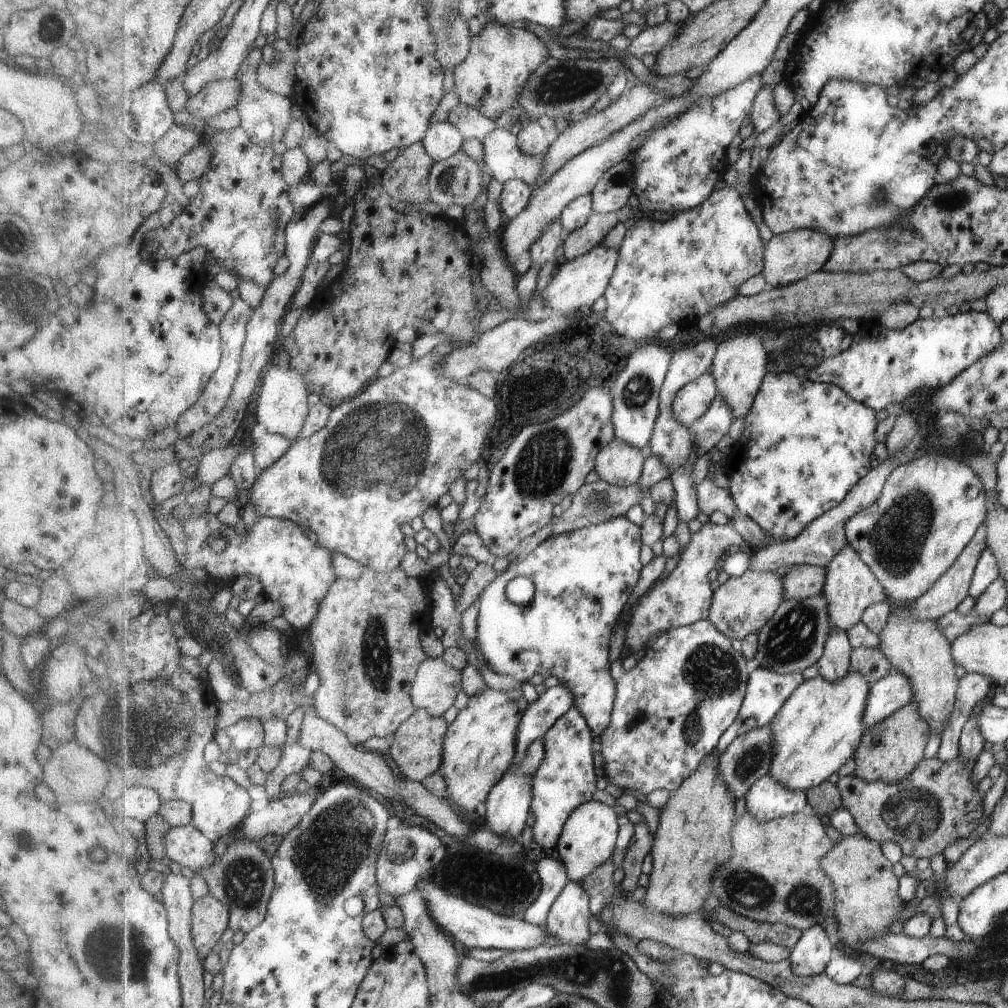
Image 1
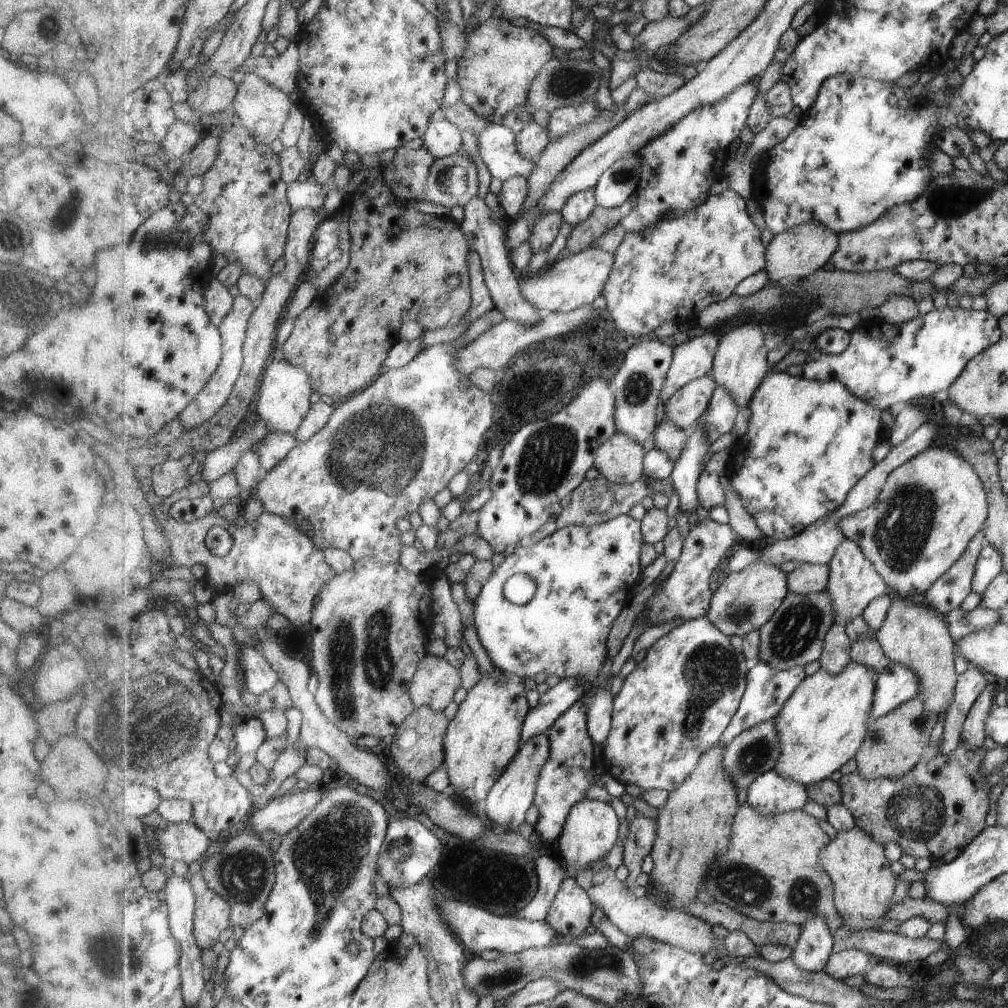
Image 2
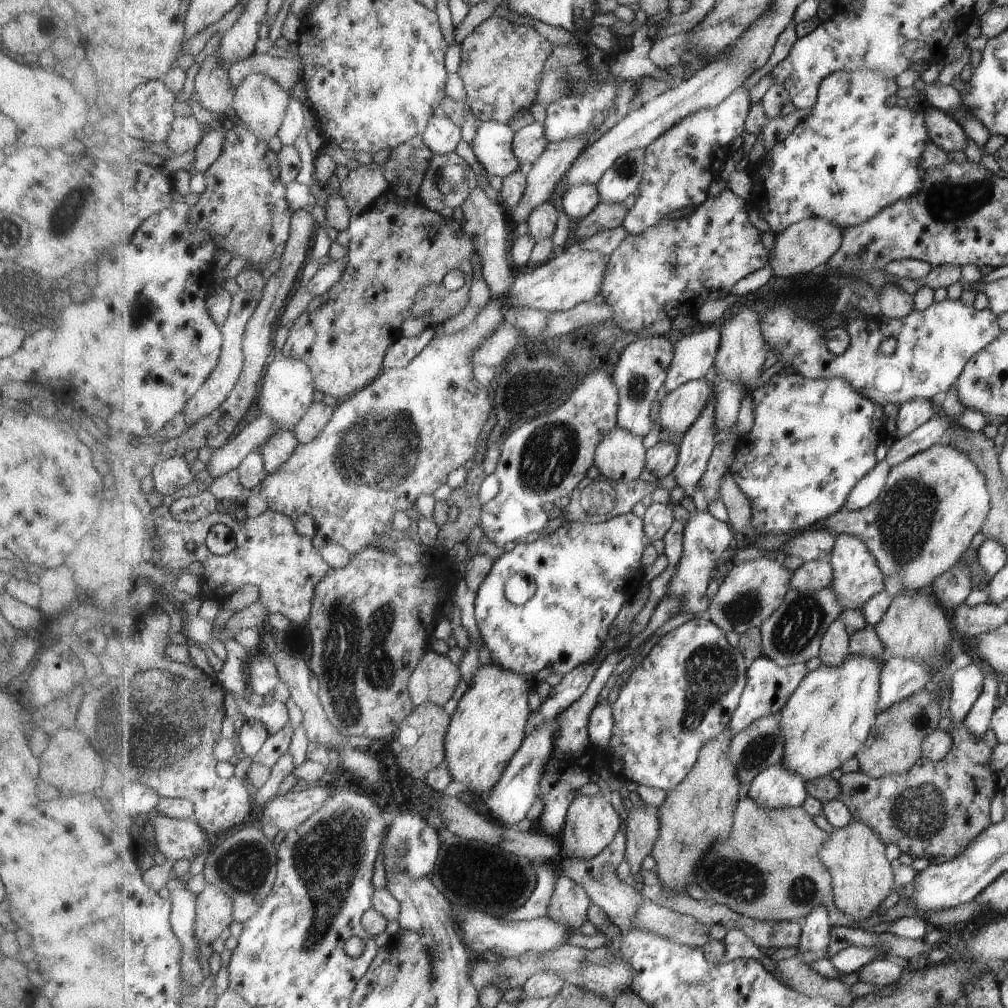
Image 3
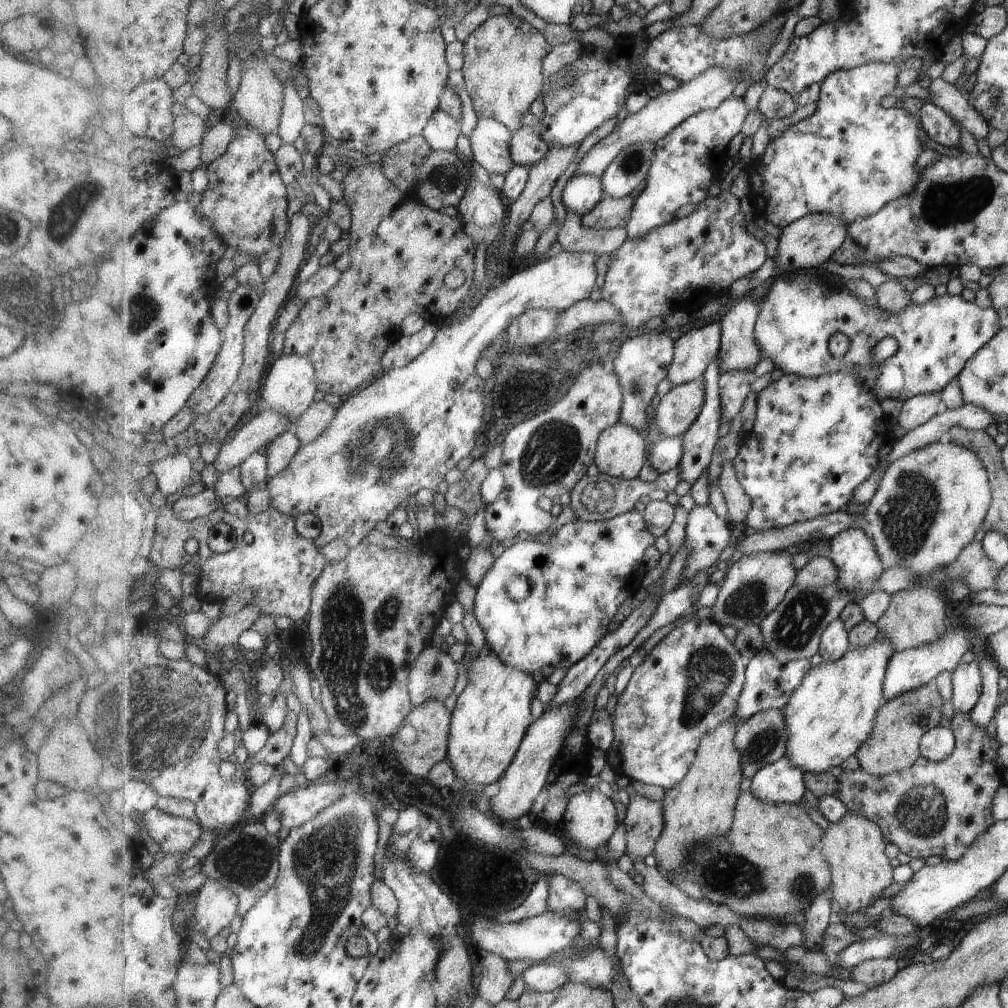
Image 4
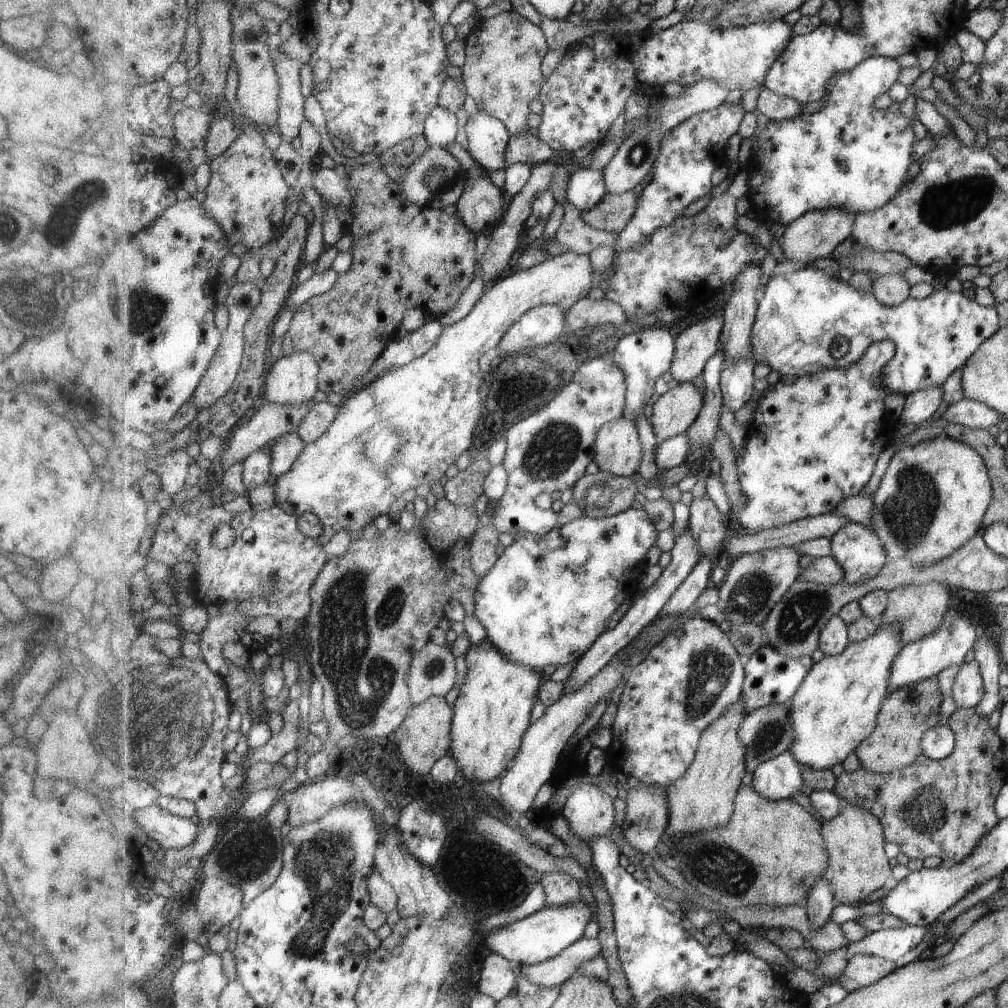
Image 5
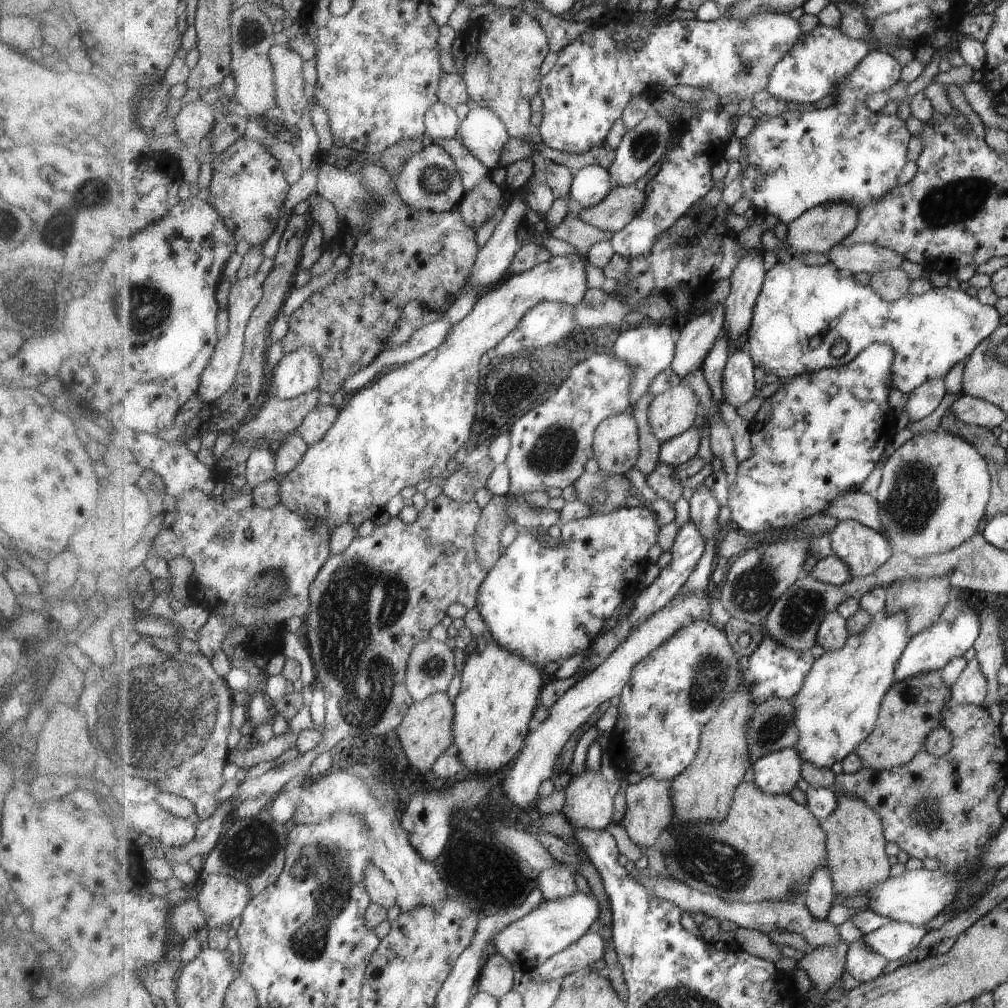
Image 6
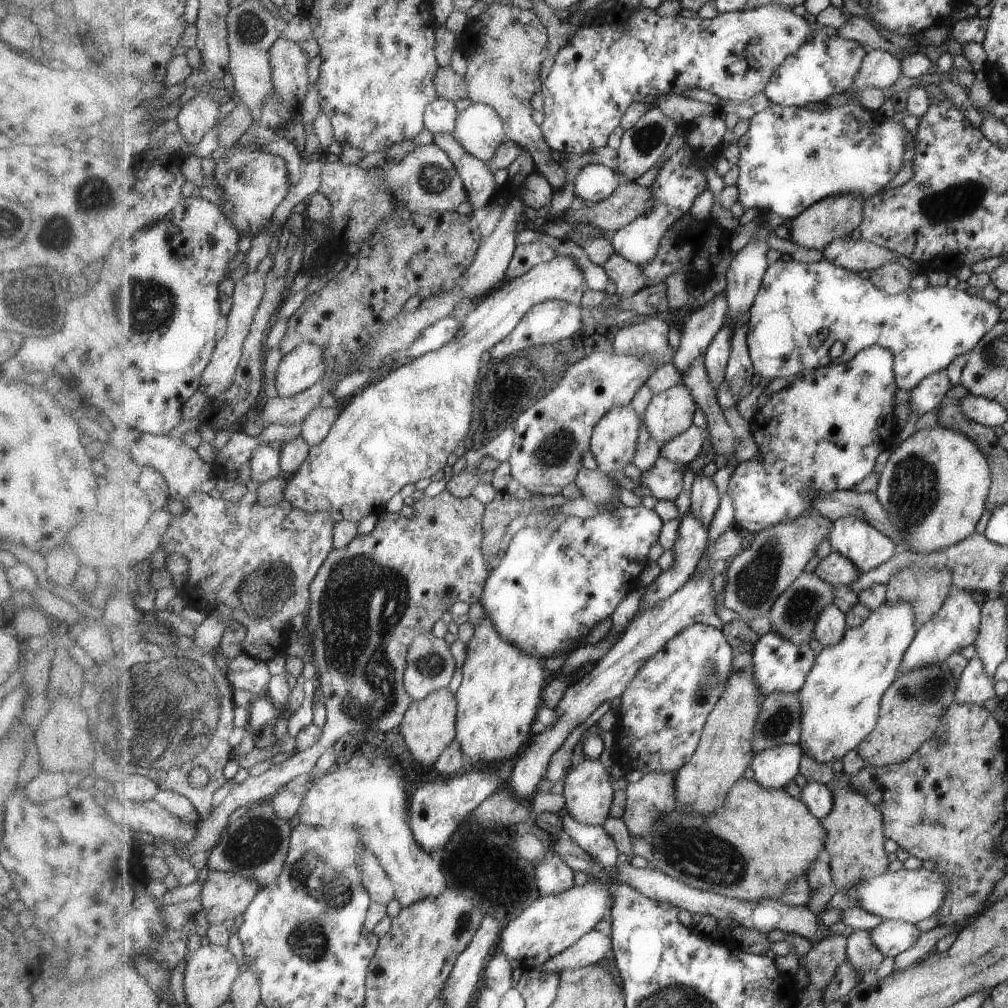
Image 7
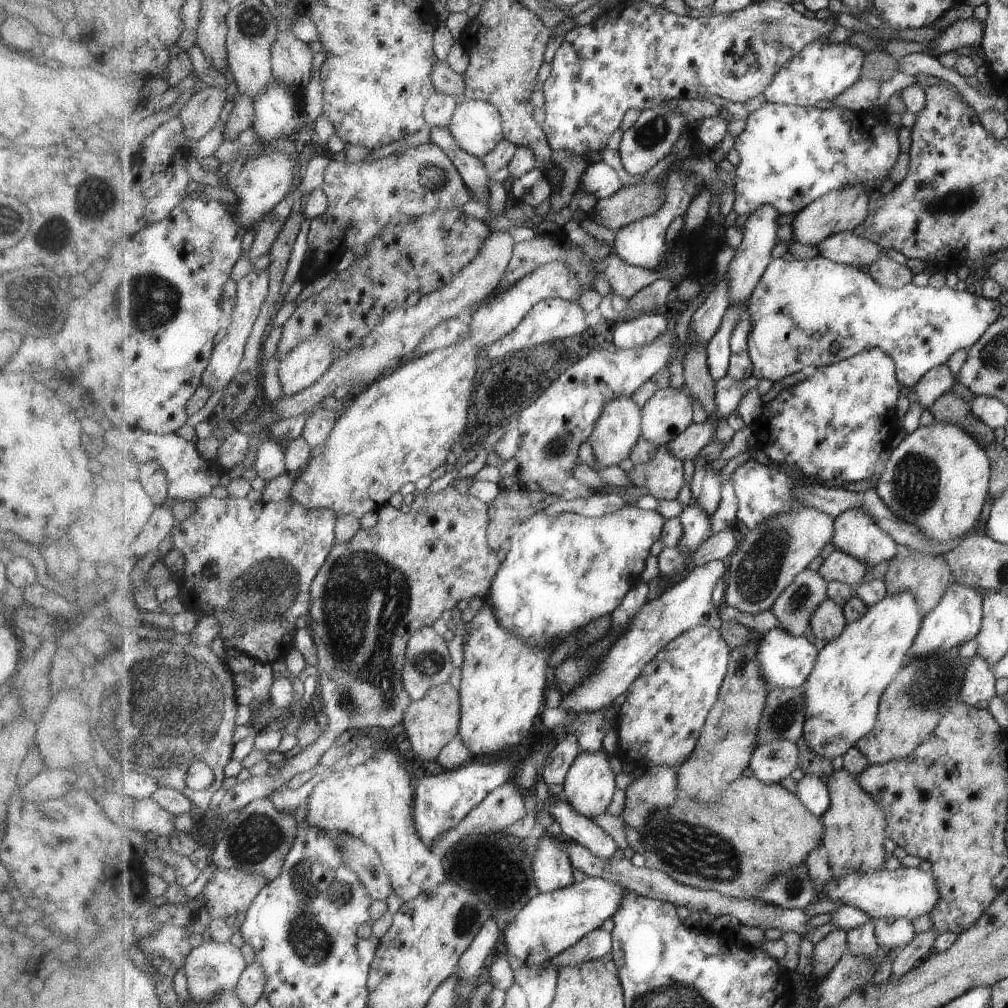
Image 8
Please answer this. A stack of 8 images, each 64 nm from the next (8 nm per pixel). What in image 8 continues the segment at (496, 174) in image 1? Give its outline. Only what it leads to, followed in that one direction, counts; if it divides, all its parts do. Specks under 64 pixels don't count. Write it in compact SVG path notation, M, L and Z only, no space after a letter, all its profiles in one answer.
M466 98L459 104L450 131L465 152L480 159L491 154L505 140L500 110L482 100Z

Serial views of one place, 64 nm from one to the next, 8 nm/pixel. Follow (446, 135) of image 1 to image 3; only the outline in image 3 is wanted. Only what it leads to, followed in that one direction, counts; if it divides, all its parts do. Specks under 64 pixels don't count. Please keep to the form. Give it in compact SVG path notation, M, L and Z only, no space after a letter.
M433 116L422 137L425 146L431 148L435 155L450 155L455 153L457 144L461 142L461 127L446 116Z

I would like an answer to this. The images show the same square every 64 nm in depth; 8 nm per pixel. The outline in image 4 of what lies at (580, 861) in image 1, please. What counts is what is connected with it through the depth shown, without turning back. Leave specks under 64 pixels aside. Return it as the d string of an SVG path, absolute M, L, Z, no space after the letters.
M597 788L571 796L560 826L564 836L569 836L581 850L593 850L596 853L601 846L608 844L620 825L614 801L612 798L607 798L603 790Z

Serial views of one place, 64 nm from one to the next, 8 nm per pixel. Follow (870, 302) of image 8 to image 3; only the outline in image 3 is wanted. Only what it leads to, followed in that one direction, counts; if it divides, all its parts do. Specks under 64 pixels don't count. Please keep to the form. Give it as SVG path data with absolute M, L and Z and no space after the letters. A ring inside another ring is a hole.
M792 292L789 293L788 303L775 304L765 312L761 321L763 338L767 340L771 349L779 352L778 360L787 367L792 367L799 375L810 379L844 378L847 382L851 382L851 386L854 386L857 392L861 392L865 398L873 400L879 406L889 403L902 406L918 398L931 400L939 392L946 393L956 385L968 362L989 344L995 342L1002 333L998 316L991 309L979 310L974 305L963 304L960 299L944 299L941 302L935 302L929 310L915 309L909 316L898 319L887 318L878 314L874 307L851 301L845 305L844 311L840 314L846 321L844 329L851 335L853 345L849 355L840 356L833 354L825 344L826 334L821 332L825 311L821 308L801 306L799 302L793 301ZM885 338L897 340L897 350L893 354L881 352L881 342L885 342Z

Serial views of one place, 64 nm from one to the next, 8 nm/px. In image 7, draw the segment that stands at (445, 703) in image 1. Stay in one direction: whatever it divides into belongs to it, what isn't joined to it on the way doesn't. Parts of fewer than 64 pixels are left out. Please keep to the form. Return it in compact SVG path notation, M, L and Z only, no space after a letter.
M431 633L415 638L409 648L407 664L404 683L414 701L447 688L457 668L449 644Z

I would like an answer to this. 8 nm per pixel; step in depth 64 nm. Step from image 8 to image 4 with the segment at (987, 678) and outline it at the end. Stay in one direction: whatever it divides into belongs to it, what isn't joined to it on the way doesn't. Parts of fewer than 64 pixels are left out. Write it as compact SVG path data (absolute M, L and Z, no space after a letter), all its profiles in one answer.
M975 659L961 663L952 674L952 704L957 714L969 714L983 692L984 680L981 666Z

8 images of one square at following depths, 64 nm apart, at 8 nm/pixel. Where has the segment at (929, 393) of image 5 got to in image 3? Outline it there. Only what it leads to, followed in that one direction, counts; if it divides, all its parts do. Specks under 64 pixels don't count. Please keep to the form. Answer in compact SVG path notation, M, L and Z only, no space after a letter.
M918 398L906 402L900 406L896 418L897 433L894 440L901 440L915 432L928 420L931 420L938 413L935 412L935 403L931 400Z

